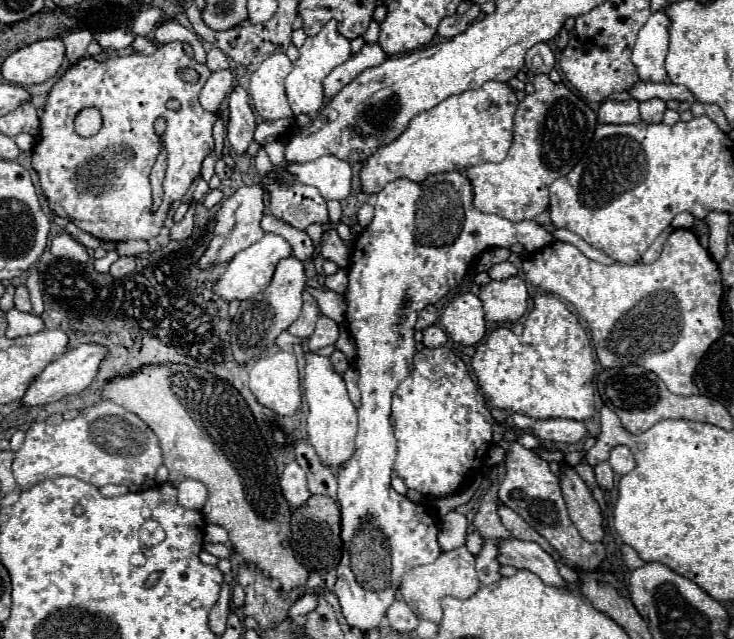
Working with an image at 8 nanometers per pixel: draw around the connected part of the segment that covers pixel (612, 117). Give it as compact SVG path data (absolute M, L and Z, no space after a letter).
M633 98L627 102L607 100L597 112L599 124L637 124L639 120L639 102Z

